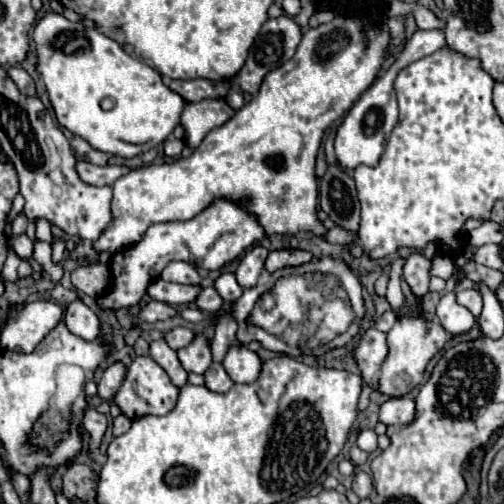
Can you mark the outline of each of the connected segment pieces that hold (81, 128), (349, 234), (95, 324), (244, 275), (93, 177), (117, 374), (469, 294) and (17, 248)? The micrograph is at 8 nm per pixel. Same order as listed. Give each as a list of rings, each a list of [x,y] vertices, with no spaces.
[[[50,10],[36,22],[32,40],[36,44],[36,56],[38,56],[36,70],[42,82],[46,84],[58,124],[68,128],[72,134],[84,138],[94,150],[118,156],[118,148],[110,148],[110,138],[116,138],[128,144],[150,142],[156,146],[164,142],[172,134],[172,130],[178,126],[184,100],[162,84],[158,70],[126,54],[118,42],[100,34],[96,28],[84,28],[82,24],[70,22],[62,14]]]
[[[334,226],[332,230],[328,230],[326,240],[332,242],[332,244],[350,244],[350,242],[356,242],[356,240],[358,240],[358,234],[352,232],[352,230],[346,230],[346,228]]]
[[[80,298],[72,300],[64,312],[64,324],[68,330],[84,340],[94,340],[100,334],[98,314],[88,308]]]
[[[262,244],[252,246],[240,260],[236,268],[236,280],[242,288],[252,288],[264,268],[264,260],[268,256],[268,250]]]
[[[78,160],[76,172],[78,172],[80,180],[90,184],[90,186],[106,186],[106,184],[114,184],[120,176],[124,176],[128,172],[128,168],[110,166],[110,164],[108,166],[96,166],[96,164],[90,164],[86,160]]]
[[[114,362],[104,370],[102,380],[98,382],[98,396],[102,400],[108,400],[112,408],[118,408],[114,402],[114,396],[120,390],[124,378],[126,378],[126,366],[122,362]]]
[[[462,290],[462,292],[456,294],[456,300],[462,306],[466,306],[476,318],[480,316],[480,312],[482,312],[482,294],[478,290]]]
[[[26,234],[12,236],[10,238],[10,248],[20,256],[20,258],[30,258],[32,256],[32,240]]]

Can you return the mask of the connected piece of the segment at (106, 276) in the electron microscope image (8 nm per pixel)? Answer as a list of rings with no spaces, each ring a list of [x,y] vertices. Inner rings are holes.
[[[102,262],[80,266],[72,272],[72,284],[92,298],[98,298],[106,290],[108,282],[110,282],[110,270],[108,264]]]

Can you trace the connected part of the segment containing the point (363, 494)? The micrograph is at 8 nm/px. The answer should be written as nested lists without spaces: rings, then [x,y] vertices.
[[[358,470],[356,476],[354,476],[354,482],[352,482],[352,490],[354,490],[360,498],[368,498],[370,492],[372,492],[372,478],[370,478],[366,472]]]

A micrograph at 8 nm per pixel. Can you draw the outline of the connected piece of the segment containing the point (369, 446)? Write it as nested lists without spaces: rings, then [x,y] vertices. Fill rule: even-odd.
[[[362,430],[358,434],[358,446],[366,452],[376,452],[378,450],[378,442],[376,442],[376,432],[374,430]]]

